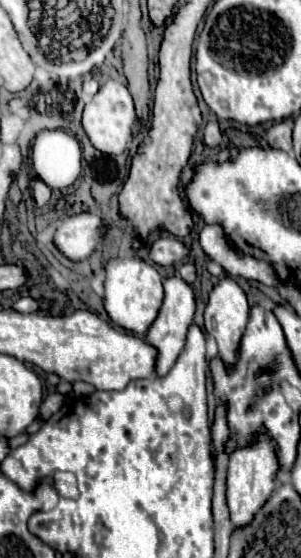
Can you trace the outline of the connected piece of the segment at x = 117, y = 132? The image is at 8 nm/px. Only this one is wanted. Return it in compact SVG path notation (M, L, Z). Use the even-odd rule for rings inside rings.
M115 79L105 81L99 93L93 97L91 103L85 105L83 111L83 129L91 145L105 155L121 155L127 149L127 143L131 141L133 125L135 125L135 107L127 85Z

